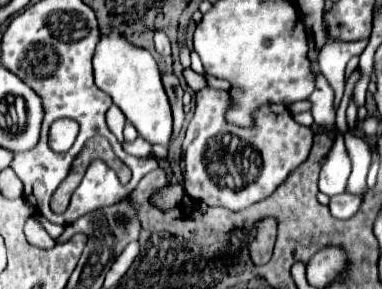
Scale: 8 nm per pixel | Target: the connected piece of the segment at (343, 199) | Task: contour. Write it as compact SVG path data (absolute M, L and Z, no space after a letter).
M349 192L339 194L339 196L331 198L331 202L329 202L329 210L331 210L331 214L333 214L335 218L339 218L339 220L347 220L347 218L355 216L357 210L361 208L361 204L363 204L363 196L365 196L365 192L361 192L361 194L349 194Z

